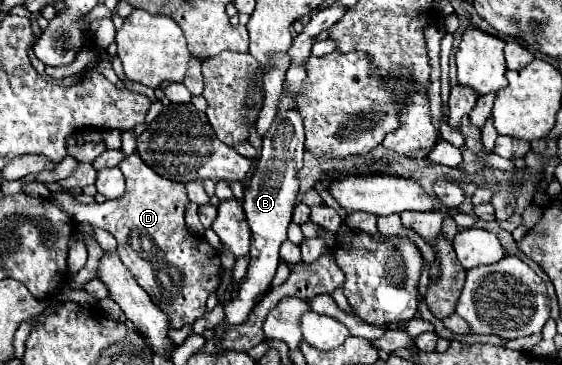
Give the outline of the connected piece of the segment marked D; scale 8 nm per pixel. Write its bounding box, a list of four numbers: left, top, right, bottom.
[51,156,221,328]

